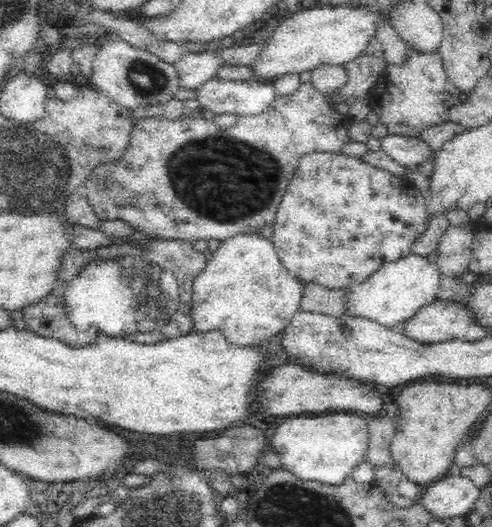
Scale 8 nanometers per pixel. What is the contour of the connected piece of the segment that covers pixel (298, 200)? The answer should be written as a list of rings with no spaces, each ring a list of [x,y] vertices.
[[[310,152],[304,154],[298,160],[298,164],[291,172],[288,186],[284,190],[284,196],[278,203],[275,210],[275,215],[272,225],[272,235],[269,238],[271,246],[274,246],[274,251],[278,255],[278,261],[282,269],[287,270],[288,274],[298,279],[300,282],[315,282],[323,287],[331,289],[342,289],[350,283],[360,282],[362,279],[368,278],[374,270],[383,266],[386,262],[398,261],[406,256],[409,256],[413,244],[424,234],[427,226],[430,226],[430,214],[428,214],[425,196],[422,192],[411,183],[406,176],[396,176],[387,170],[382,170],[371,165],[362,163],[359,158],[350,158],[341,152]]]

